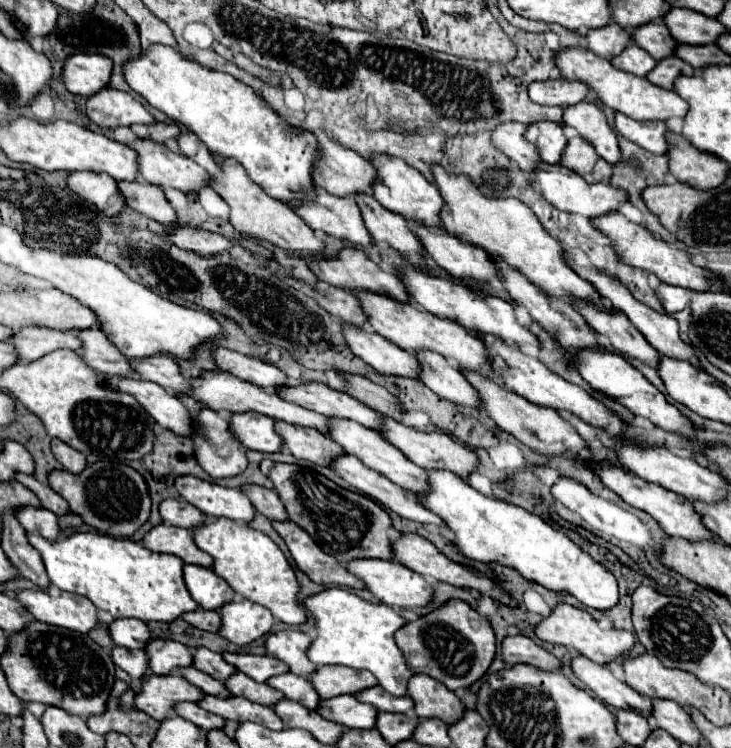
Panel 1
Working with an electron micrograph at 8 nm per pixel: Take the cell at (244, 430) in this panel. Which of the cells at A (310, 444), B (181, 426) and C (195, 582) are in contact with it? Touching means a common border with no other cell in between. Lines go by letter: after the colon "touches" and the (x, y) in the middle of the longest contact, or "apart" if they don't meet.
A: touches (277, 432)
B: apart
C: apart

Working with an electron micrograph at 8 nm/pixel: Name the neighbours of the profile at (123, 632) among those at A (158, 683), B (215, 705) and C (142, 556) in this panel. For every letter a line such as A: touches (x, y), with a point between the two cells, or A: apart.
A: apart
B: apart
C: touches (132, 617)

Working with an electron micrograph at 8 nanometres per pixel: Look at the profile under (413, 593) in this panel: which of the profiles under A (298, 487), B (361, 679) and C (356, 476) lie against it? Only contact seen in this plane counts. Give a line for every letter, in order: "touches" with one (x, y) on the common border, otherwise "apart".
A: touches (369, 557)
B: apart
C: apart

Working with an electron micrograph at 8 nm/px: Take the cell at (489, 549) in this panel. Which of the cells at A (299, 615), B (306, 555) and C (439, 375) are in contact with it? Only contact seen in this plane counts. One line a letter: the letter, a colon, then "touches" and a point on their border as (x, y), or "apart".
A: apart
B: apart
C: apart

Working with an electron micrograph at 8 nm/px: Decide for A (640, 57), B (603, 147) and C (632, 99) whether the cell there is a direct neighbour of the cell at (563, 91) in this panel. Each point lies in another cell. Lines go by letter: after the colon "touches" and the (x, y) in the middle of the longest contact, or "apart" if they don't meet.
A: apart
B: touches (574, 103)
C: touches (578, 81)

